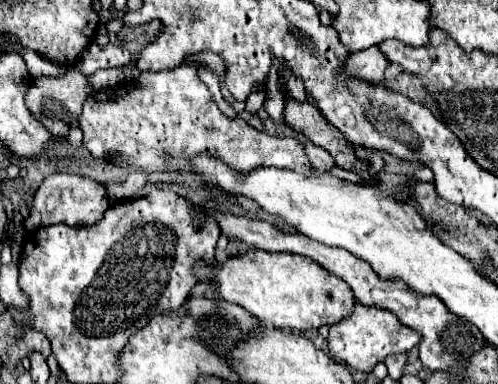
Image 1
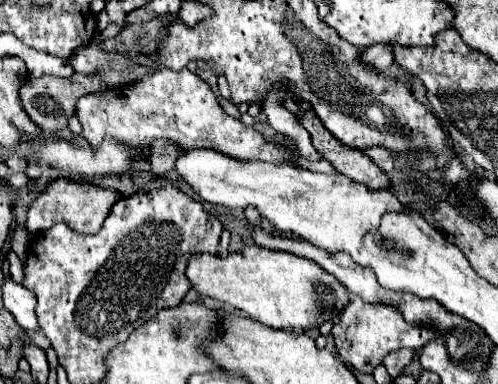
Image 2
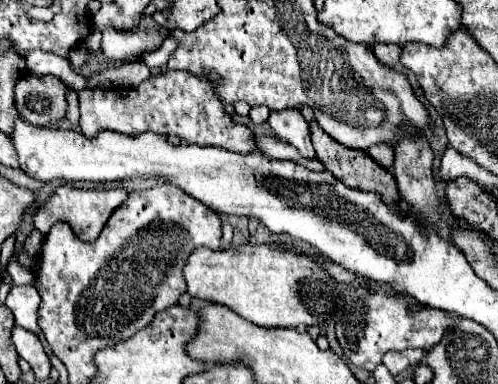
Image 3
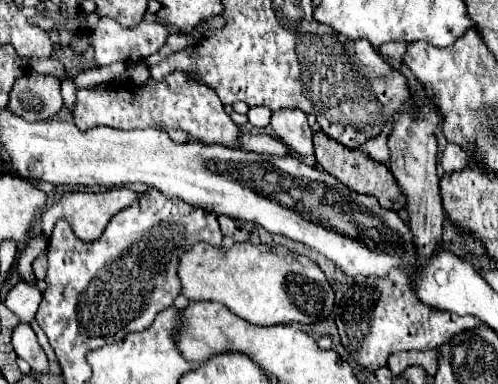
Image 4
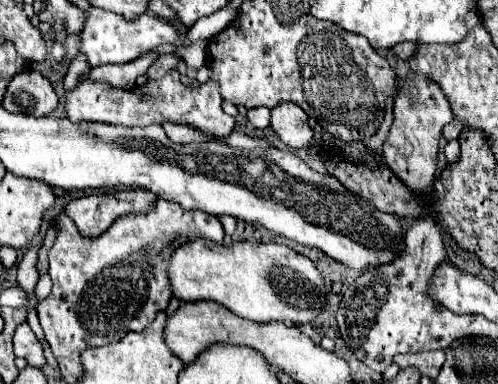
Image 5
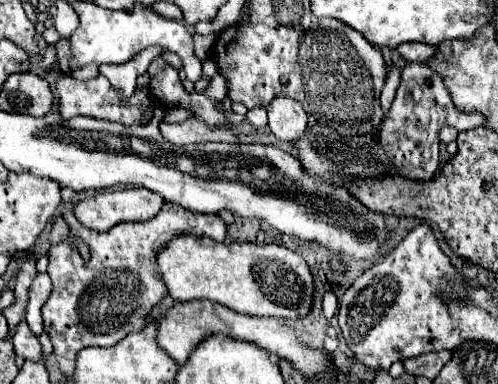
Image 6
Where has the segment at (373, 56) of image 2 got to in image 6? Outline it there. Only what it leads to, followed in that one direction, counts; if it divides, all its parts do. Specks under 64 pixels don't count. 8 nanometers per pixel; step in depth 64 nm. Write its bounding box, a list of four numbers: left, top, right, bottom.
[398,42,434,62]

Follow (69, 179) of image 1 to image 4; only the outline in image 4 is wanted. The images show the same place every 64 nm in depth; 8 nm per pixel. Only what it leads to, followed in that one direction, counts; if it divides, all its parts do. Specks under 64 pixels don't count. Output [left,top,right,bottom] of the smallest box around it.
[42,188,138,242]

